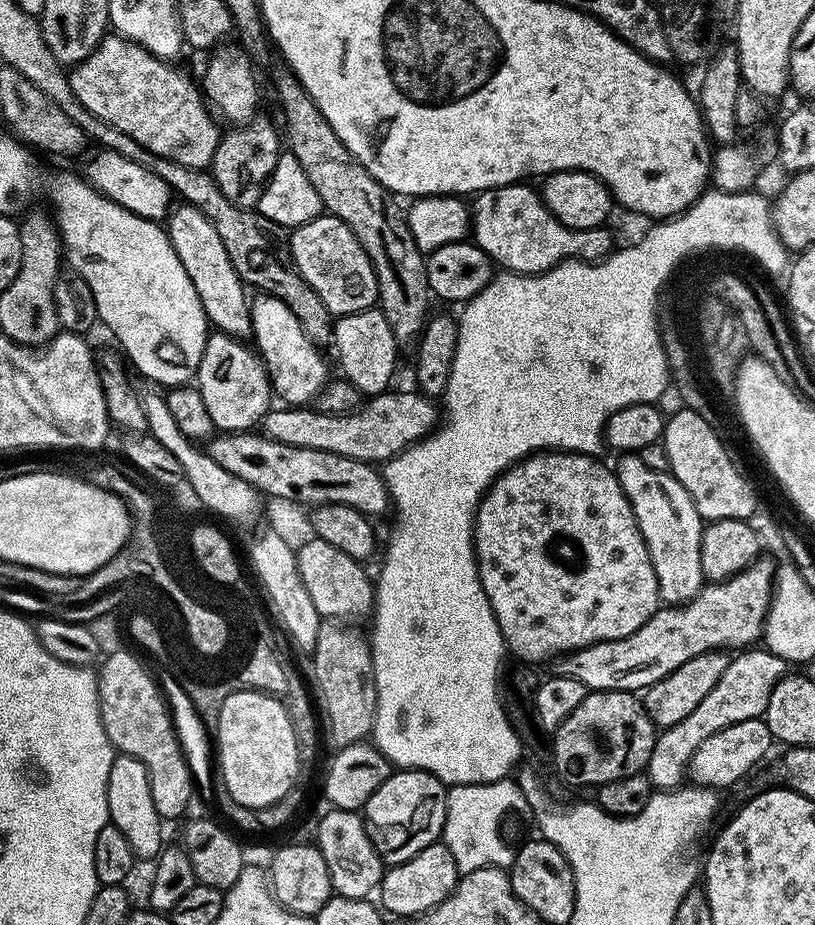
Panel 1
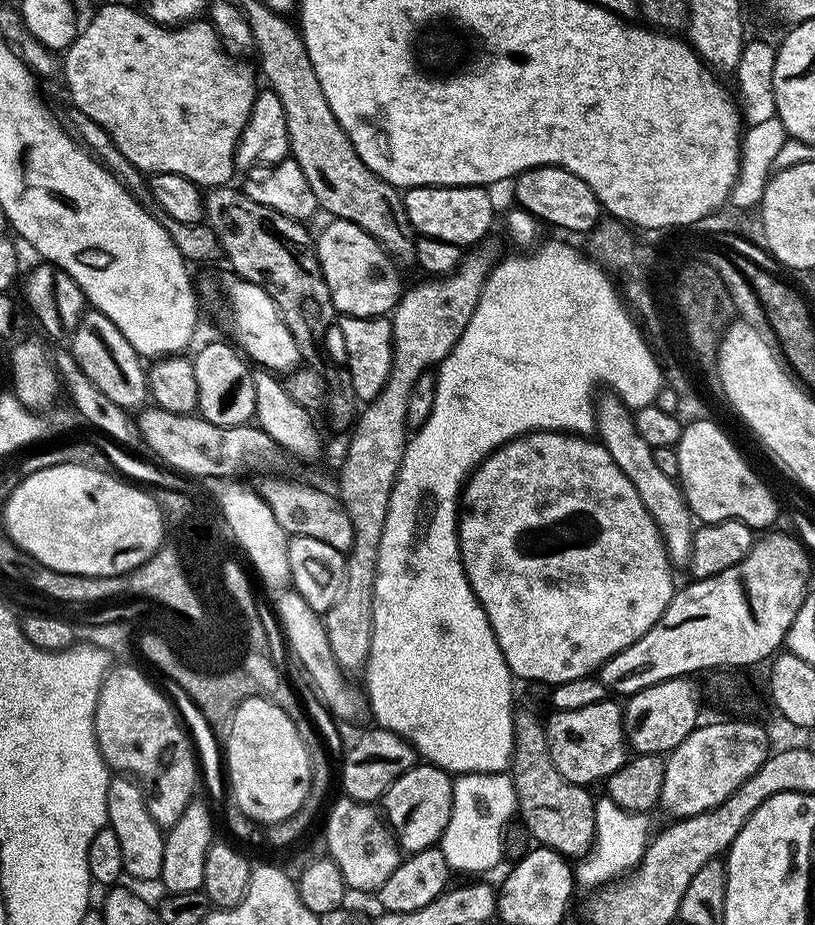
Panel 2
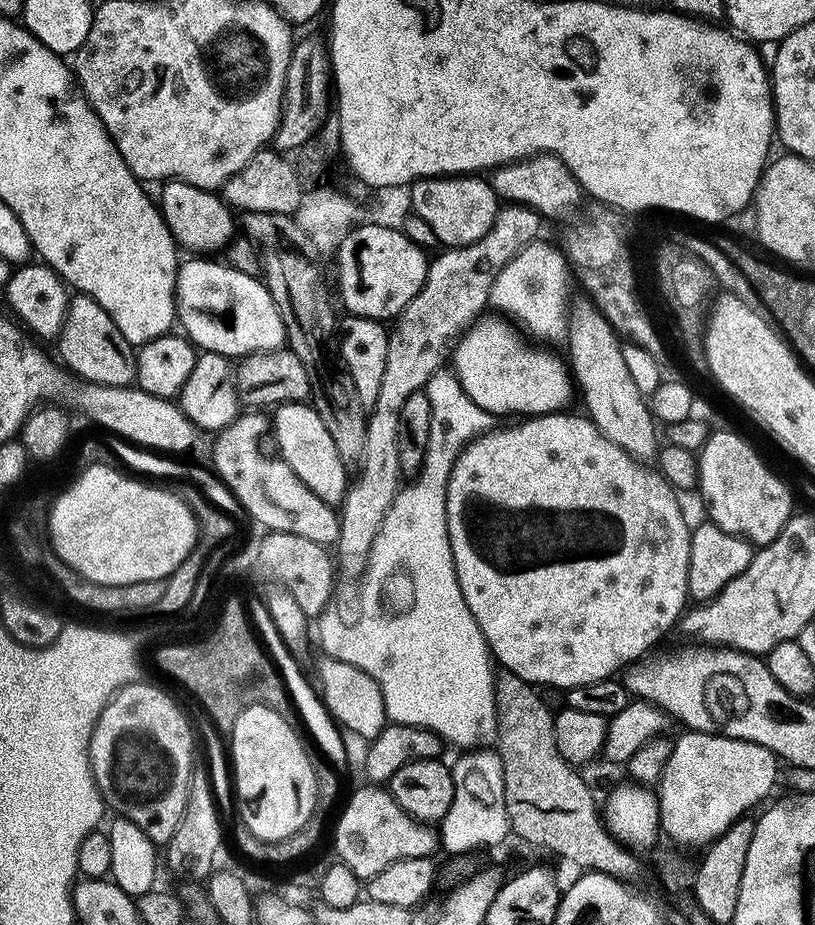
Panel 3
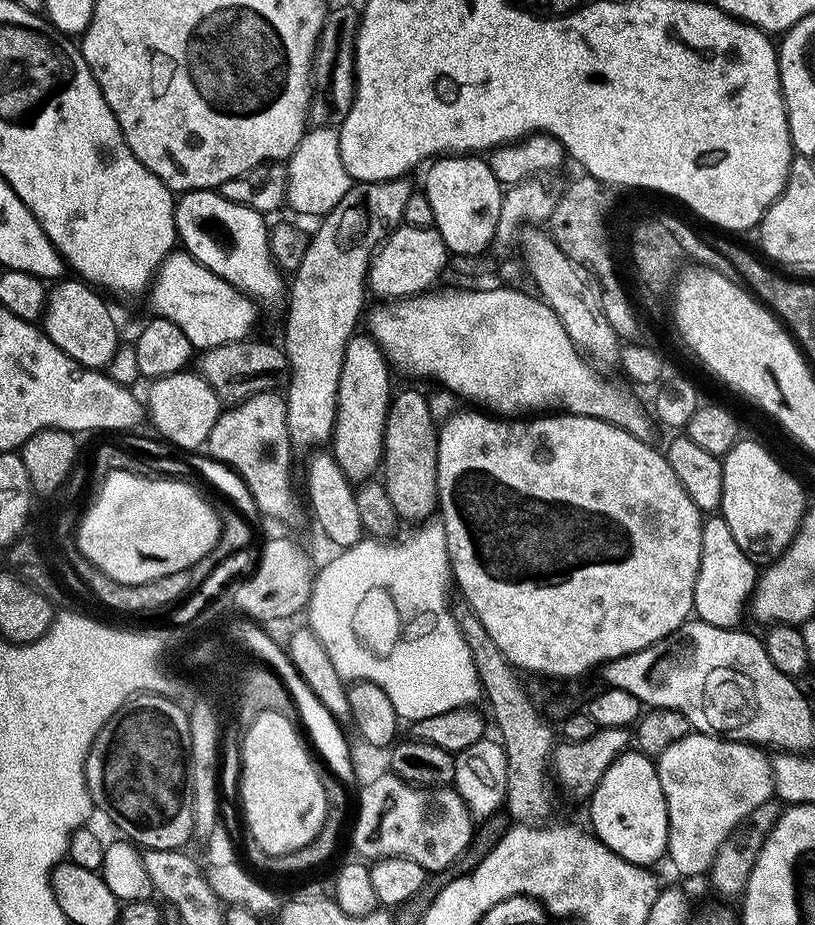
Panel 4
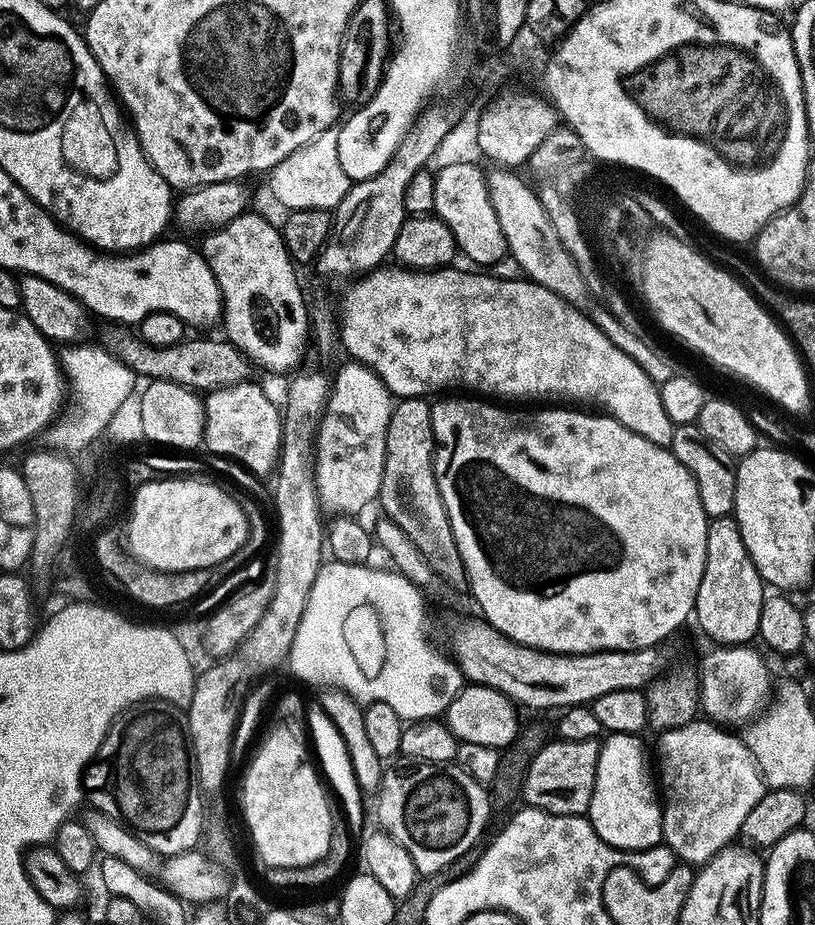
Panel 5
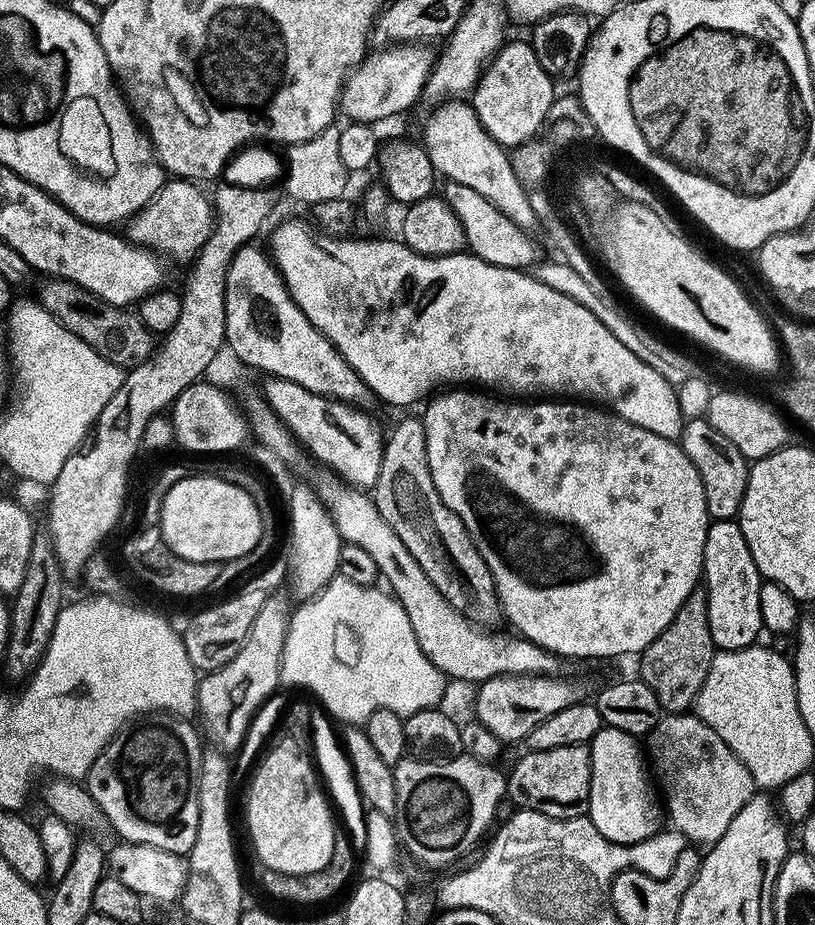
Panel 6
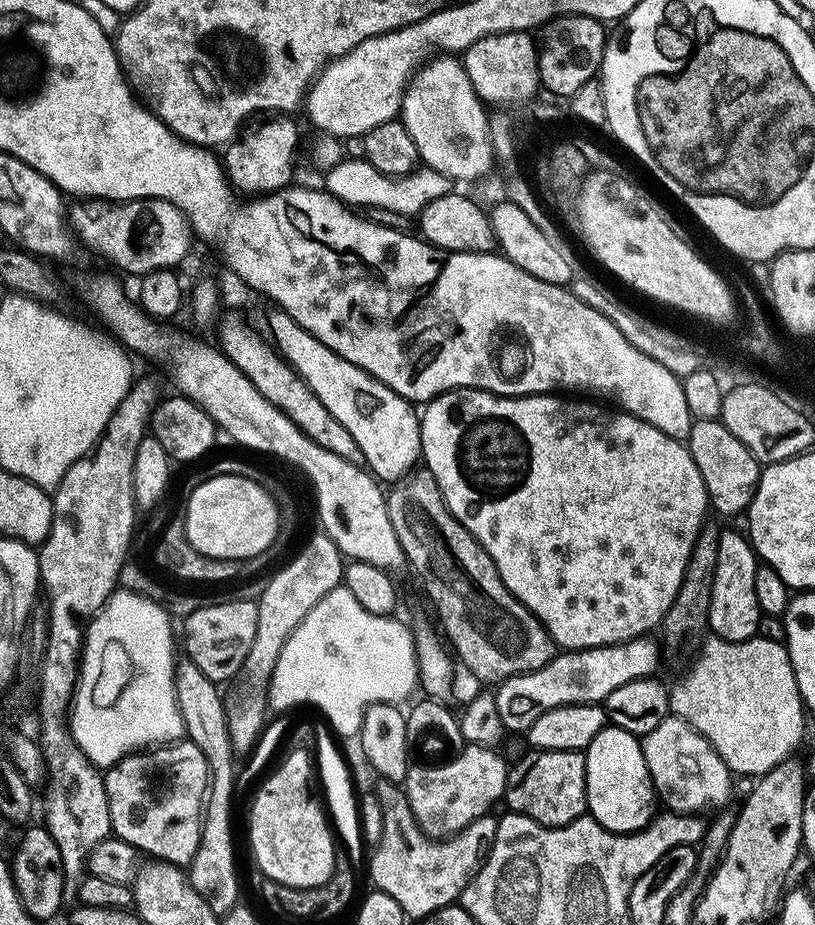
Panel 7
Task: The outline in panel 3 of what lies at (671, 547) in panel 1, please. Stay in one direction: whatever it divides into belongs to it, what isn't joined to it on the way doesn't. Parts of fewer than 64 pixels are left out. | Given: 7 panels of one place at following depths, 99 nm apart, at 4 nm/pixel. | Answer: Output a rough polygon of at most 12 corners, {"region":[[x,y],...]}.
{"region":[[592,301],[568,313],[575,387],[598,431],[634,459],[657,421],[617,332]]}

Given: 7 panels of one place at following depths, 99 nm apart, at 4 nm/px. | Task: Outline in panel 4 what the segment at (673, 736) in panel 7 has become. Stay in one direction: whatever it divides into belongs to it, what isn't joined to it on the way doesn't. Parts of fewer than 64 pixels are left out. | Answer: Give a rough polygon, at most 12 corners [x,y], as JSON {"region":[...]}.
{"region":[[689,732],[655,761],[667,859],[703,877],[774,796],[760,746]]}

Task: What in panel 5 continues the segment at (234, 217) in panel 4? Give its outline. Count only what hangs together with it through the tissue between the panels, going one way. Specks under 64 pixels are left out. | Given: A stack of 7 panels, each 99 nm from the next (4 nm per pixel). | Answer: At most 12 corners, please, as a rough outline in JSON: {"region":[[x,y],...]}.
{"region":[[249,210],[204,238],[223,335],[299,369],[310,308],[281,229]]}

